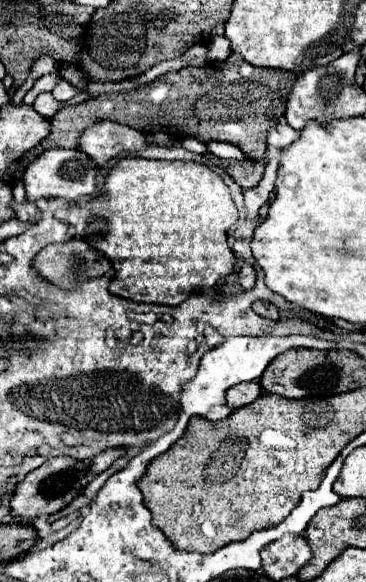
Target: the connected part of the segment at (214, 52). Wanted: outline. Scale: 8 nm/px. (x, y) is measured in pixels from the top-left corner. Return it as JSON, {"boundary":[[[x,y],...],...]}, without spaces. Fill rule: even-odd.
{"boundary":[[[213,35],[209,43],[209,59],[211,61],[223,61],[231,53],[231,43],[225,35]]]}

